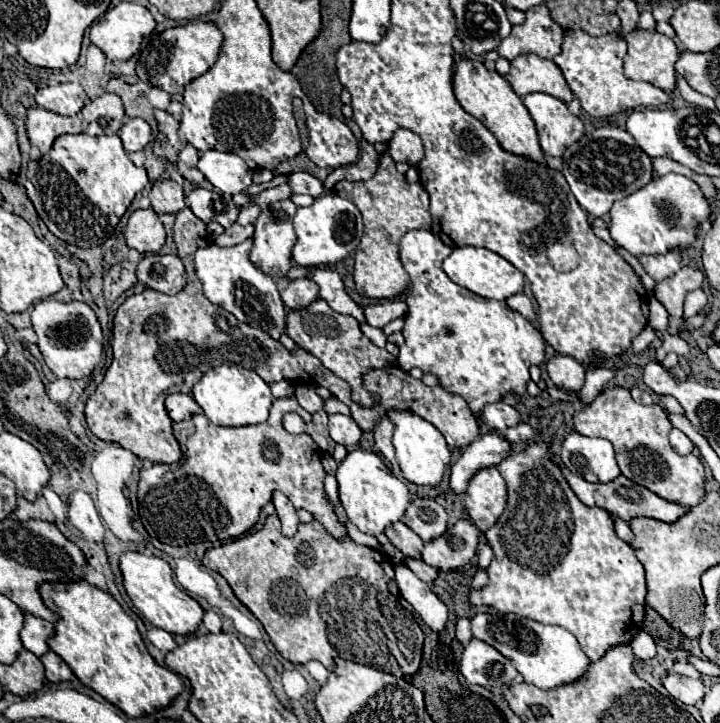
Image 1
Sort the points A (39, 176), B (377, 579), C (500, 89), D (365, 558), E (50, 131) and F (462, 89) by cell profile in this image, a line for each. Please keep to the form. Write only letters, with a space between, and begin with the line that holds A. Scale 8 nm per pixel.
A
B D
C F
E

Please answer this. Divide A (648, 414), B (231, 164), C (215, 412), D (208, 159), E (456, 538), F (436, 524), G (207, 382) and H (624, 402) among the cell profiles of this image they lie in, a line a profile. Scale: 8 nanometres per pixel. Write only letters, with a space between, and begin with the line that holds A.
A H
B D
C G
E
F

